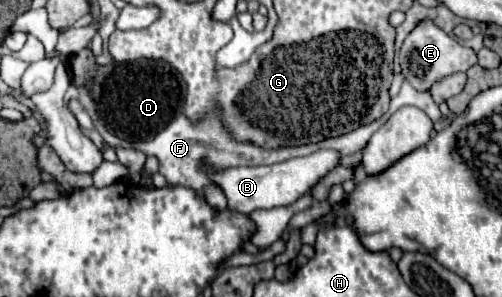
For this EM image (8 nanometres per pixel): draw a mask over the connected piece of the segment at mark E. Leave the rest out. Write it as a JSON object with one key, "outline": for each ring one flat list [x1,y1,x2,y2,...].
{"outline":[[424,18,414,26,414,30,406,36,402,50,400,50,402,72,416,90,428,90,436,80,448,74,454,74,454,72,466,72,474,64,476,64,476,52,472,48,462,46,456,38,448,36,430,18]]}

